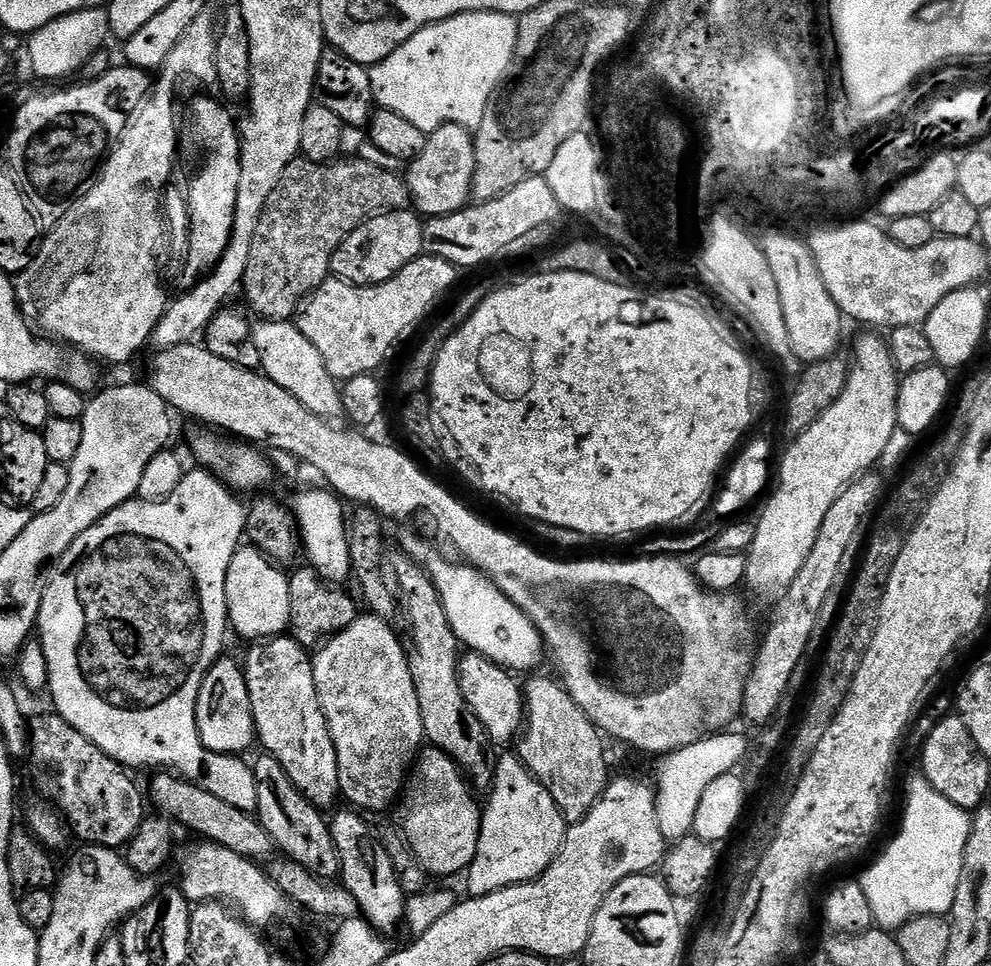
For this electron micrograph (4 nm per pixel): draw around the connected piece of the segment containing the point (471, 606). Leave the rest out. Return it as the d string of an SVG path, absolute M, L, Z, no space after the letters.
M420 536L406 537L403 551L411 560L421 565L434 582L434 586L444 603L446 618L450 618L450 626L454 630L454 634L468 652L476 652L479 656L485 656L487 660L501 664L502 667L516 674L528 671L531 673L536 670L531 670L531 668L538 667L543 660L546 660L544 639L540 637L540 632L534 626L534 622L521 608L514 606L514 602L510 602L510 598L506 598L506 594L502 590L498 590L498 586L489 576L485 576L484 573L473 568L471 564L457 562L455 559L452 559L453 561L443 560Z

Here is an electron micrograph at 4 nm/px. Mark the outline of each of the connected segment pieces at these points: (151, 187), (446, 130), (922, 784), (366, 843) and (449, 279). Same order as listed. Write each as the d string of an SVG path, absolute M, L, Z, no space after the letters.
M211 14L190 22L186 34L178 38L178 46L170 50L164 67L159 69L160 81L157 84L155 81L144 101L129 114L119 129L118 139L103 161L94 183L82 198L72 203L61 220L51 225L52 233L41 239L30 266L15 277L16 300L25 320L35 325L45 337L63 342L93 361L124 364L134 359L144 347L149 347L154 330L170 303L170 295L156 273L160 268L156 255L164 240L160 195L172 176L172 167L178 164L178 145L182 135L182 120L176 117L176 95L180 87L191 80L200 84L217 83L217 35L218 20Z
M444 124L430 133L422 154L414 158L407 168L408 195L421 217L454 214L469 203L472 195L472 179L476 169L476 141L473 133L461 124Z
M922 774L908 784L908 797L904 800L904 821L900 833L888 844L888 849L869 866L859 884L870 902L872 919L885 930L899 930L908 920L919 916L947 917L954 906L954 894L958 890L958 878L962 878L962 853L966 850L966 838L970 838L971 815L965 809L954 806L950 798L938 794L934 786Z
M337 811L335 813L337 816L331 817L330 820L334 846L338 850L338 858L340 859L339 879L342 881L344 888L350 890L350 894L354 894L356 905L360 907L360 916L367 920L378 933L389 934L388 932L394 931L396 927L401 927L404 918L406 893L397 882L394 866L386 854L386 850L377 842L376 833L373 832L371 823L367 819L364 821L363 818L365 819L365 817L359 811L347 811Z
M427 254L419 256L406 270L398 270L394 278L390 278L381 284L369 284L361 286L358 284L348 284L344 280L329 278L322 282L298 306L294 323L302 334L314 345L314 350L322 354L322 362L326 362L326 370L330 370L337 382L343 382L350 378L358 378L375 373L375 368L380 368L384 364L384 359L392 352L392 347L399 342L400 336L404 336L432 307L436 304L436 299L443 292L448 292L452 288L452 283L456 280L458 269L456 265L446 262L437 256Z

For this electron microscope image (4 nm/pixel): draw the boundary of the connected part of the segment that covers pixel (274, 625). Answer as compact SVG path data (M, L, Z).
M241 546L226 570L226 606L231 631L247 642L270 640L290 629L289 573L267 560L257 548Z

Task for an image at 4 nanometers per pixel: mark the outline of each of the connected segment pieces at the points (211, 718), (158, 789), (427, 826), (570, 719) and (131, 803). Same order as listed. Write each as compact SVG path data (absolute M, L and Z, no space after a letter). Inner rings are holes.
M227 658L215 660L200 687L196 703L196 725L202 742L212 752L244 754L256 740L256 723L246 690L243 667Z
M160 770L153 776L156 777L152 780L151 803L153 800L160 807L157 809L179 827L181 824L182 827L197 832L200 835L197 837L218 846L226 846L226 850L234 850L234 854L242 854L247 860L264 862L273 855L274 845L270 834L266 834L255 815L230 806L230 802L222 802L222 798L214 798L214 794L202 790L189 780L183 780L171 771Z
M428 746L419 753L402 788L404 813L401 814L399 823L402 825L403 837L408 841L408 849L416 855L417 862L424 867L424 871L428 873L429 877L456 876L471 866L478 850L482 819L482 808L481 805L476 805L475 798L477 799L468 781L464 779L463 772L445 752Z
M533 675L532 681L524 688L524 703L526 705L526 723L518 737L518 755L528 768L528 773L550 793L558 810L564 815L569 825L577 824L600 801L600 795L608 788L610 773L608 760L604 757L605 737L599 728L590 722L590 718L570 698L563 684L548 676Z
M32 716L28 730L28 772L45 801L51 802L70 825L70 832L84 844L117 850L134 838L143 822L146 796L131 780L123 764L110 758L90 738L78 734L61 716Z

